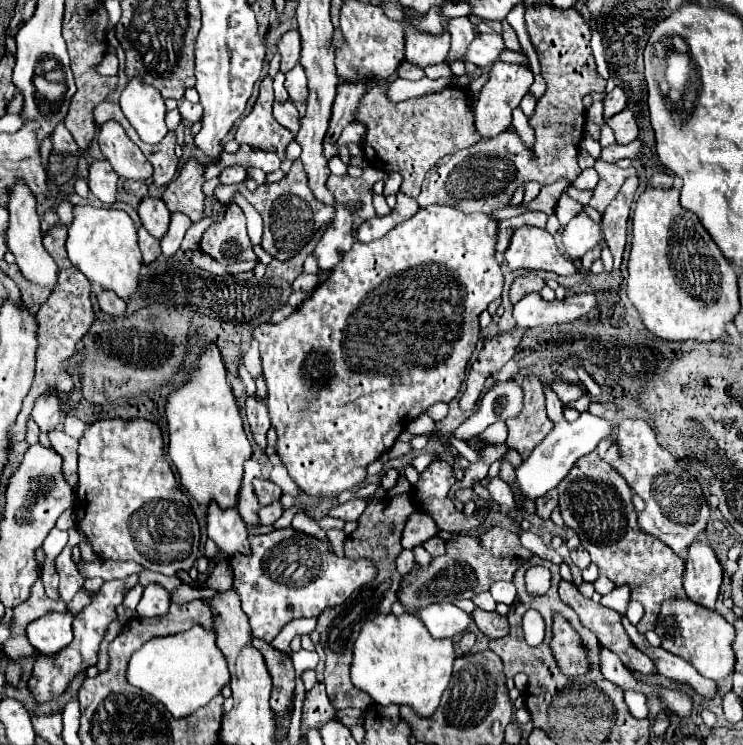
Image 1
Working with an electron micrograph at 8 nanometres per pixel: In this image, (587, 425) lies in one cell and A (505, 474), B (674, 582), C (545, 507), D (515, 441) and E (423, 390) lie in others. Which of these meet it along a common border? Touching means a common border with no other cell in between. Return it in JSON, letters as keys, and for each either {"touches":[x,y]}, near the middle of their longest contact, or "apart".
{"A":{"touches":[515,477]},"B":{"touches":[574,464]},"C":{"touches":[546,492]},"D":{"touches":[548,415]},"E":"apart"}

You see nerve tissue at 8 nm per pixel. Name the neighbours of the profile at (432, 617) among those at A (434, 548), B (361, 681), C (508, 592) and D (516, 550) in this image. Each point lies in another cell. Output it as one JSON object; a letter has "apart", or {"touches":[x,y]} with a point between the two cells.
{"A":"apart","B":{"touches":[428,630]},"C":"apart","D":{"touches":[432,603]}}

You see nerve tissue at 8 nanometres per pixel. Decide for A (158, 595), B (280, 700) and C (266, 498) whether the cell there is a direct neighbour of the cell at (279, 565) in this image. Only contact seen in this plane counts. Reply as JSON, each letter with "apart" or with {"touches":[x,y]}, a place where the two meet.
{"A":"apart","B":{"touches":[262,639]},"C":"apart"}

